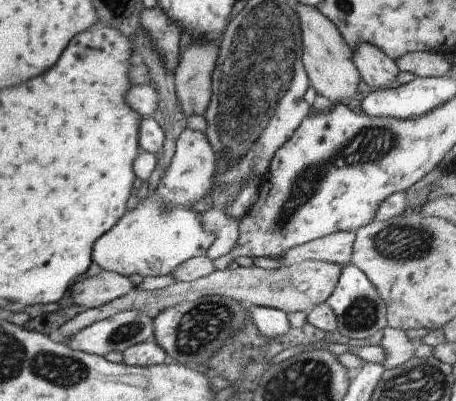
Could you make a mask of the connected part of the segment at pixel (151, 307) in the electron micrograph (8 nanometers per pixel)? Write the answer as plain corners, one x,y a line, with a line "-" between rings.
321,260
300,261
292,266
282,266
275,270
261,269
260,267
238,267
237,269
224,269
215,271
208,277
204,277
192,282
177,282
171,286
154,291
143,291
134,289
123,297
114,299
111,303
100,308
88,309
79,312
72,317
63,327
58,329
65,342
68,337
80,333
84,327
98,323
128,309
139,309
142,313
152,317
157,317
162,311
182,304
192,302
201,296
222,295
231,299
238,299
247,305
274,308
285,313
305,312
310,313
318,305
327,303
328,297
334,293
336,285
342,274
341,265
329,263

